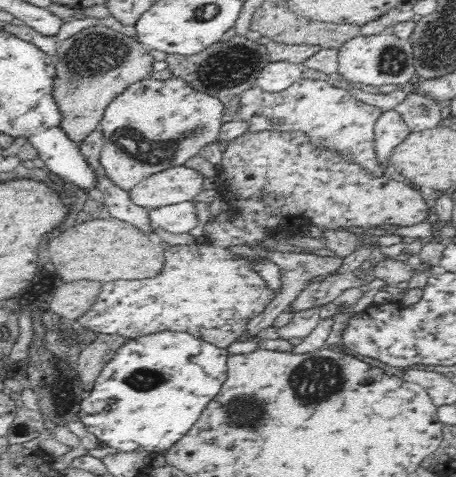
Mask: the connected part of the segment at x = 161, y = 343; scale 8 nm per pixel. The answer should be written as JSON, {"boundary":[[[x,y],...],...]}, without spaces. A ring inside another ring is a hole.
{"boundary":[[[158,332],[129,340],[104,366],[94,389],[84,396],[80,403],[79,420],[104,445],[120,452],[165,453],[192,428],[208,403],[222,391],[229,355],[226,349],[186,332]]]}

